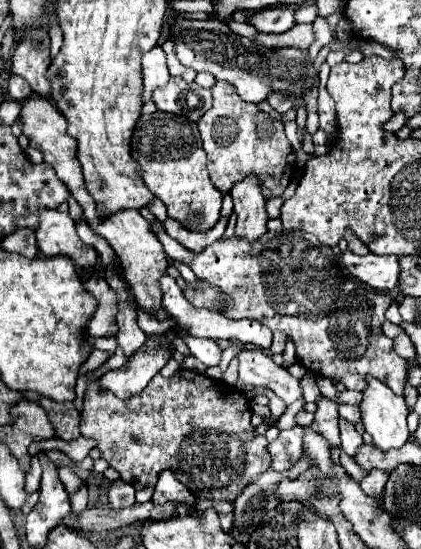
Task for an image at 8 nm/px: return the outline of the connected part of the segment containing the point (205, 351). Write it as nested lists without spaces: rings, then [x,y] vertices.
[[[186,337],[184,343],[190,347],[192,355],[202,361],[204,365],[212,367],[212,365],[218,365],[220,363],[220,357],[222,357],[222,349],[216,341],[212,339],[198,339],[198,337]]]

